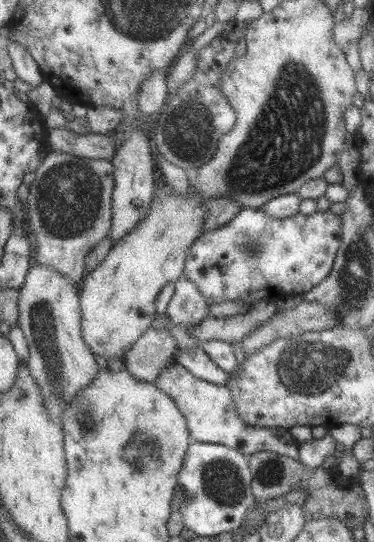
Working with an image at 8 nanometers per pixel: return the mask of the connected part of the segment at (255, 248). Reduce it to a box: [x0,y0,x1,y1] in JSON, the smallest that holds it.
[184,208,342,305]

